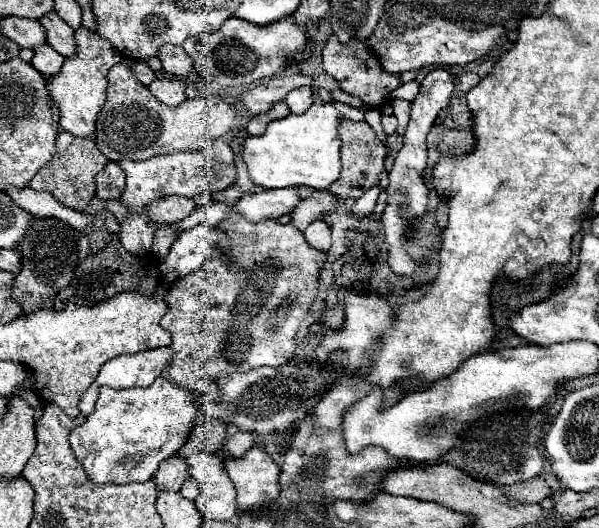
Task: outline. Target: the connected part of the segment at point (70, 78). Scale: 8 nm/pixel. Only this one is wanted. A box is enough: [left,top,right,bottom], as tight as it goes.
[48,26,122,138]

